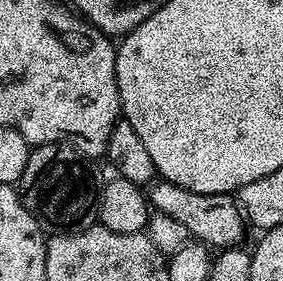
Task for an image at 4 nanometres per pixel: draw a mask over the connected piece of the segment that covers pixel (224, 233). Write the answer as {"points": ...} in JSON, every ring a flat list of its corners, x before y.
{"points":[[158,179,149,186,148,200,153,212,176,219,176,223,180,223,180,227,184,227,195,242,218,251,237,246,241,242,238,240,245,235,246,229,248,230,237,200,229,193,188,191,176,183]]}

